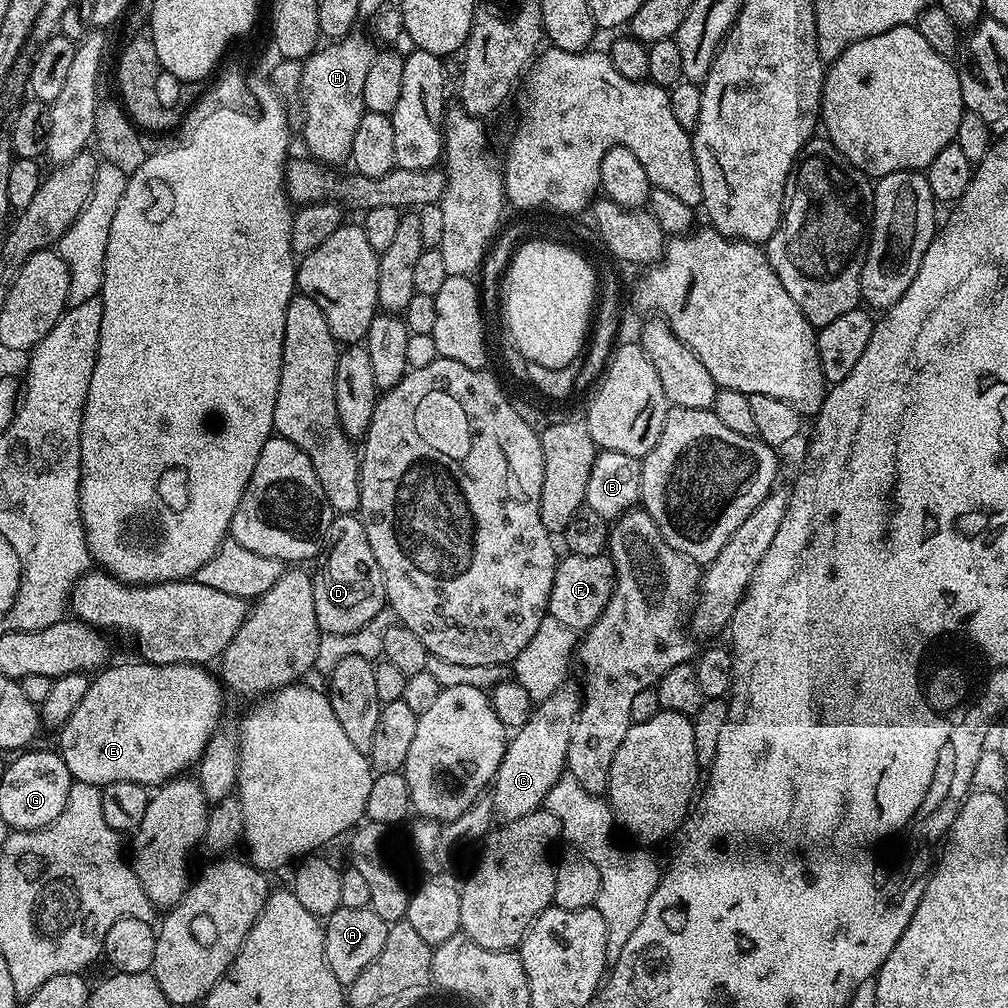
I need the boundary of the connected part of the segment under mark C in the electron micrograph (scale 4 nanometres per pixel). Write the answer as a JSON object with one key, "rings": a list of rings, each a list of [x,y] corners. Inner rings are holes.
{"rings":[[[561,686],[557,692],[550,694],[550,698],[539,701],[533,707],[526,726],[515,729],[509,739],[502,762],[490,785],[492,811],[501,821],[517,820],[537,811],[550,794],[551,788],[565,775],[568,743],[582,703],[581,693],[568,687]]]}

